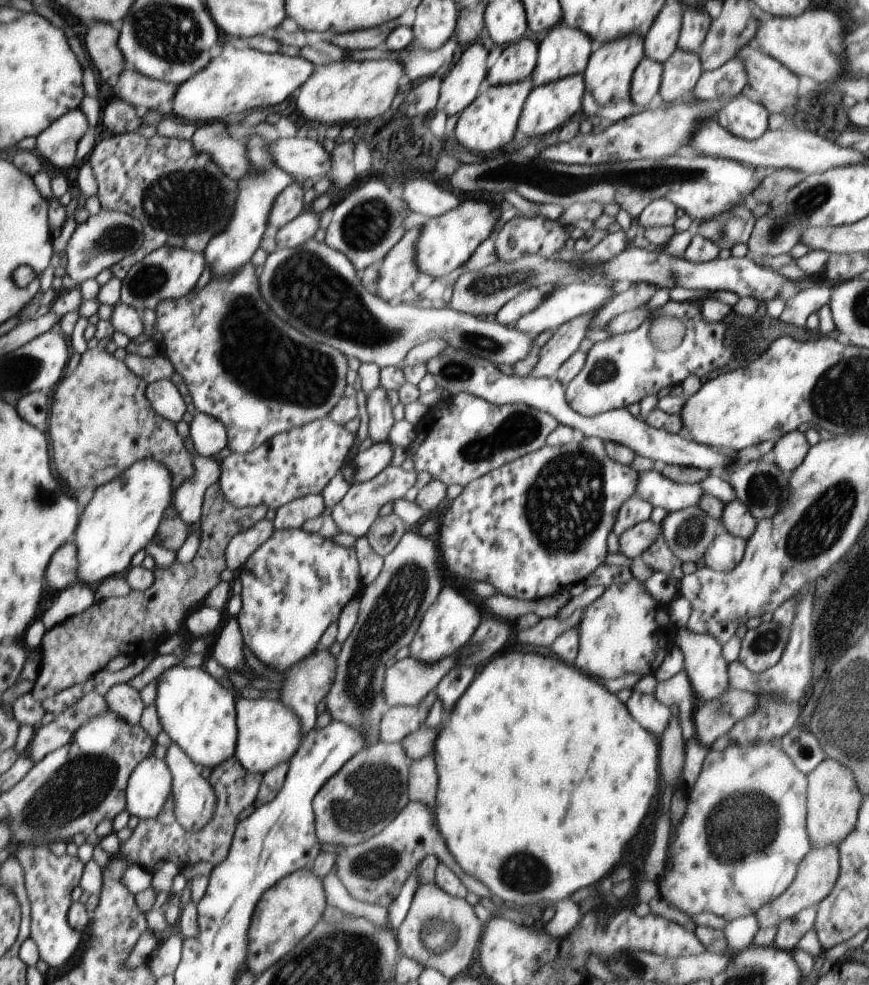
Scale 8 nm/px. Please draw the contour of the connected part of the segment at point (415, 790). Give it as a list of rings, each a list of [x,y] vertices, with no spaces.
[[[423,757],[412,760],[408,768],[408,800],[433,804],[437,788],[437,773],[433,759]]]

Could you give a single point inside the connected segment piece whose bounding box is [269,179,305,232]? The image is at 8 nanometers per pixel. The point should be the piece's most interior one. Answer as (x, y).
(289, 204)

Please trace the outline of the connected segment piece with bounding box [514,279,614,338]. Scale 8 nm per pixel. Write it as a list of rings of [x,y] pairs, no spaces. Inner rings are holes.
[[[596,279],[589,282],[572,282],[565,285],[553,285],[548,291],[545,291],[545,300],[535,310],[528,312],[527,315],[521,316],[516,320],[514,328],[519,332],[525,332],[531,337],[536,337],[537,334],[552,331],[561,324],[573,320],[579,314],[589,314],[597,308],[601,308],[611,296],[613,296],[613,288],[607,282],[598,283]]]

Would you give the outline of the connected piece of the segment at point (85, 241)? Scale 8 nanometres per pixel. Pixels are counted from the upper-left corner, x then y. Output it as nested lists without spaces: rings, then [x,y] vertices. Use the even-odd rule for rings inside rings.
[[[103,210],[97,216],[90,216],[85,224],[77,224],[68,241],[64,256],[67,258],[65,271],[77,284],[94,279],[99,272],[120,263],[123,259],[135,254],[145,242],[143,223],[134,216],[114,210]]]

